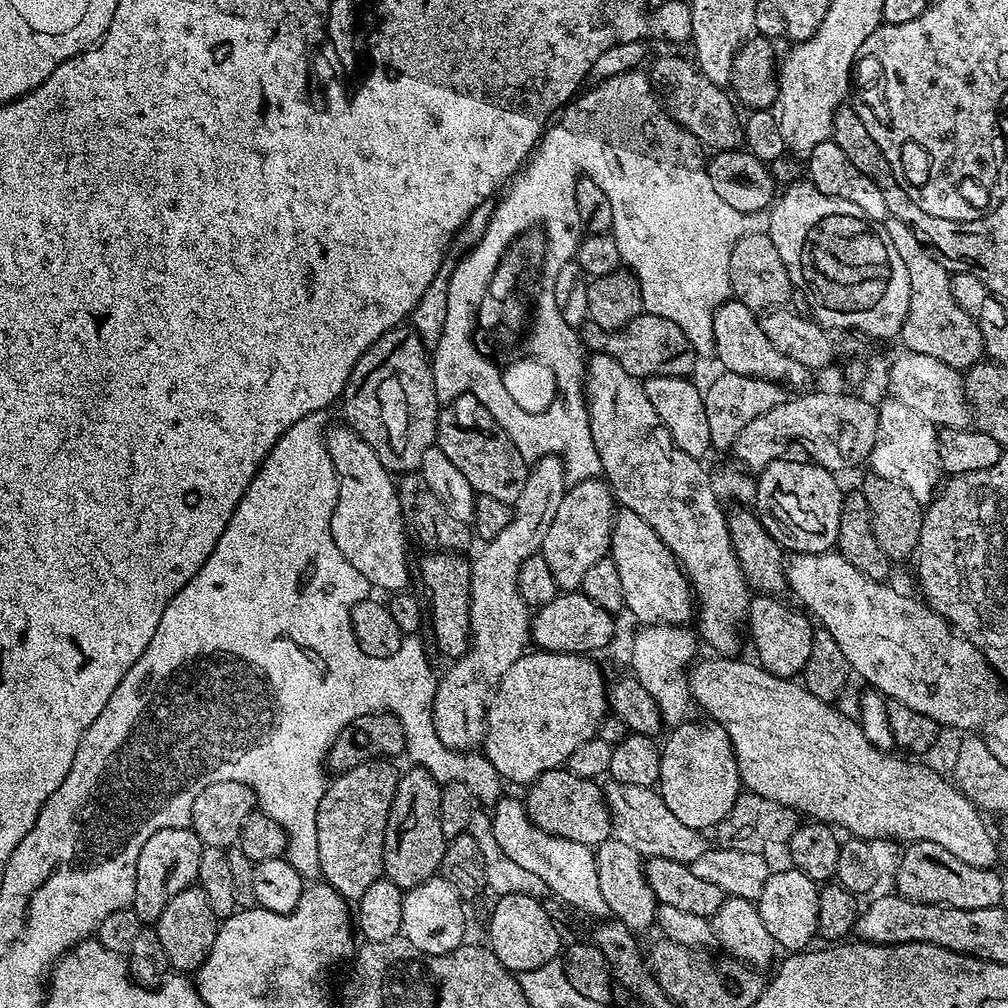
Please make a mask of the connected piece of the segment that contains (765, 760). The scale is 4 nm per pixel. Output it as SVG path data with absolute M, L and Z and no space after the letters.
M711 658L712 660L701 659L699 662L693 663L690 668L688 677L688 687L690 696L693 701L700 703L700 708L705 712L703 714L709 721L720 724L725 728L726 734L729 735L730 742L733 744L733 752L737 758L737 766L740 771L740 783L747 791L758 794L762 798L770 798L782 802L786 806L796 809L797 813L803 814L805 817L811 818L813 821L835 826L837 829L845 828L848 834L861 840L869 842L877 842L876 840L904 840L903 842L915 842L917 840L925 840L926 842L934 842L938 846L942 846L942 850L950 850L950 854L954 854L954 858L962 858L962 862L966 862L970 866L978 866L979 868L995 869L996 865L996 840L997 837L988 833L988 828L984 825L985 817L980 810L964 797L964 793L956 787L951 779L948 780L944 776L939 776L932 768L927 768L924 764L915 764L915 759L905 758L903 755L894 756L891 751L884 751L874 746L867 740L866 734L860 729L859 719L847 716L844 712L836 709L835 703L823 700L822 698L814 698L814 694L810 694L810 690L804 688L803 683L797 682L795 679L786 676L775 676L760 667L759 663L753 662L751 659L745 658Z

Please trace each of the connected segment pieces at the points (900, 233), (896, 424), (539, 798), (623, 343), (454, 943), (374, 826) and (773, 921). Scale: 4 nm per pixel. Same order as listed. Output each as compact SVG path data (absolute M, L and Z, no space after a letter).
M889 216L883 221L883 226L910 277L910 310L906 310L906 322L900 331L899 343L904 343L907 351L938 358L938 362L946 362L946 366L957 370L967 370L973 364L981 363L985 355L982 330L976 324L976 319L958 306L950 290L952 277L948 269L921 242L918 234L906 226L906 222L898 222L898 218Z
M891 398L885 401L878 408L880 421L870 457L871 471L882 478L901 483L920 504L927 506L932 503L942 484L937 425L922 418L922 414L917 414L911 406Z
M561 766L546 770L527 785L526 807L528 819L546 834L566 838L589 846L599 846L612 834L612 812L604 800L603 787L595 780L583 780Z
M641 314L635 316L629 324L624 325L623 328L616 332L608 332L602 326L588 322L579 329L579 336L583 347L589 353L601 352L610 358L614 358L614 362L618 362L618 366L626 369L626 374L631 376L639 376L641 378L649 376L688 376L692 374L691 371L694 368L694 362L696 362L695 352L688 347L684 332L674 324L672 319L661 318L657 315Z
M439 874L432 876L426 882L404 892L400 931L404 939L418 946L418 950L435 956L446 954L465 943L464 904L465 901L458 894L458 890L450 886L450 882L446 882Z
M388 758L367 760L352 770L346 770L335 777L336 780L325 787L322 798L318 802L318 862L323 883L330 885L343 900L355 902L366 894L374 882L384 876L384 835L386 834L386 818L390 806L394 802L394 790L400 777L398 768Z
M785 866L781 872L773 871L769 875L766 886L762 886L762 894L754 902L756 913L762 918L766 930L770 930L770 938L785 953L795 954L807 949L813 943L811 940L817 939L820 926L818 922L819 897L820 888L817 881L811 880L809 876L791 866Z

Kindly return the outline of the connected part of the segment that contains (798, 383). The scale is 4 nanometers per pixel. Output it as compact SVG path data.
M729 298L714 314L714 356L720 359L719 367L723 371L757 376L789 389L796 388L792 390L803 389L810 376L809 368L802 366L802 362L794 362L794 358L786 358L786 354L762 334L757 313L735 298Z

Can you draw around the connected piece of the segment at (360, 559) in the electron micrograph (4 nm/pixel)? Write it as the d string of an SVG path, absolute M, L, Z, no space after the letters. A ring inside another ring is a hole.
M329 427L324 433L324 445L340 480L340 493L330 522L332 537L342 558L366 578L369 586L385 588L388 594L397 593L409 586L408 564L404 561L406 529L393 473L384 468L378 454L353 428L339 427Z

